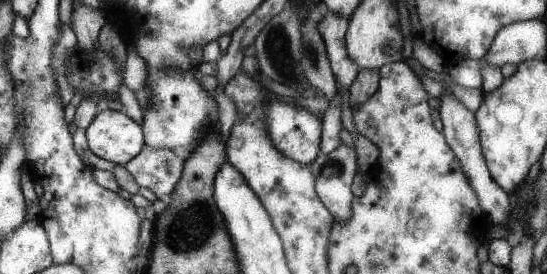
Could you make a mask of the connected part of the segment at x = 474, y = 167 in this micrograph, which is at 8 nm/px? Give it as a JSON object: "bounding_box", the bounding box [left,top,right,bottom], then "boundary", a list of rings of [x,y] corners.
{"bounding_box":[438,92,511,226],"boundary":[[[449,92],[443,93],[438,100],[438,117],[442,122],[442,131],[445,134],[445,140],[464,168],[464,172],[468,176],[468,180],[480,200],[480,206],[484,209],[485,216],[489,216],[489,222],[494,226],[507,224],[507,216],[509,216],[509,210],[511,210],[508,195],[498,184],[493,182],[493,178],[491,178],[487,170],[485,160],[481,154],[479,134],[473,113],[467,110],[461,102],[457,102],[457,98]]]}

